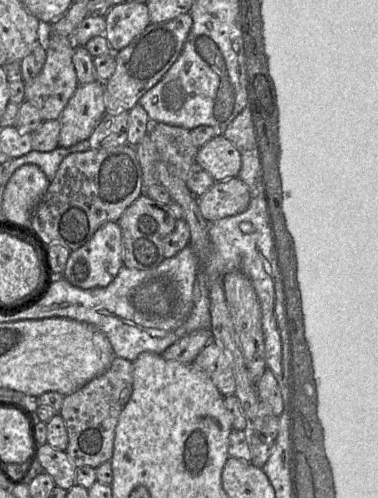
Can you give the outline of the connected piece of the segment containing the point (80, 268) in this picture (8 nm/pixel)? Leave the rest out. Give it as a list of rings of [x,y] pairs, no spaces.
[[[117,222],[102,225],[83,246],[70,252],[62,277],[81,289],[105,287],[123,266],[122,234]]]

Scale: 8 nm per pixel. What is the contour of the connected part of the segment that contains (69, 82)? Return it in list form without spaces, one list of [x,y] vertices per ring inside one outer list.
[[[46,35],[45,64],[33,80],[24,84],[25,101],[39,111],[43,121],[58,120],[79,85],[72,61],[75,46],[71,37]]]

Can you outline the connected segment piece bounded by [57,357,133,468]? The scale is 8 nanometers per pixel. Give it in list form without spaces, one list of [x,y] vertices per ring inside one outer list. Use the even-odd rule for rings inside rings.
[[[115,357],[109,368],[74,393],[64,395],[59,413],[68,434],[65,450],[75,467],[97,468],[113,456],[115,429],[133,390],[133,364]]]

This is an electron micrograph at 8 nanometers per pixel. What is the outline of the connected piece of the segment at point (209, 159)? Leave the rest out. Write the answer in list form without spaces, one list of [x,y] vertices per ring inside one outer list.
[[[221,134],[199,148],[196,162],[215,182],[237,177],[242,163],[240,152]]]

